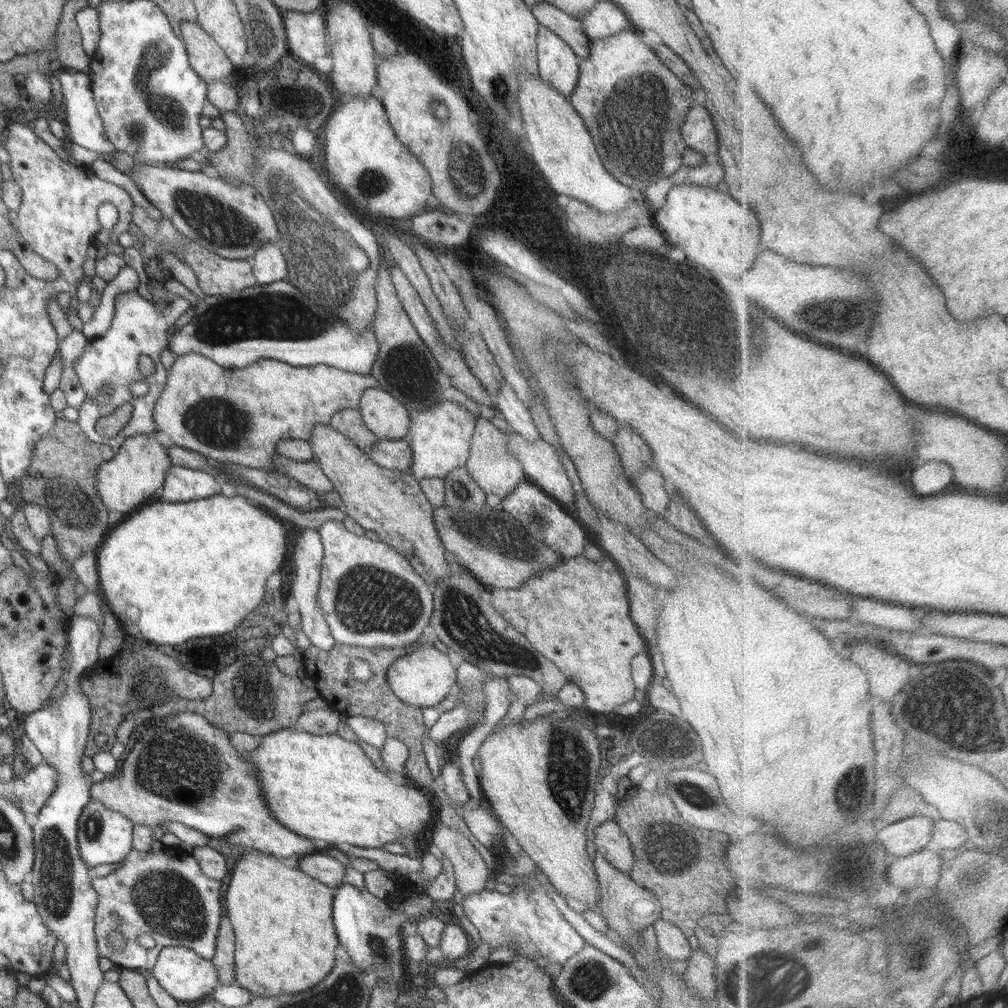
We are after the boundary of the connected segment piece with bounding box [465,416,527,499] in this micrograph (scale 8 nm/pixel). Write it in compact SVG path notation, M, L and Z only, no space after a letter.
M480 416L475 422L475 430L471 439L469 457L465 464L470 477L476 481L476 485L484 489L484 492L492 492L500 499L508 497L510 492L527 480L527 474L523 471L519 460L508 452L505 432L492 424L490 419Z

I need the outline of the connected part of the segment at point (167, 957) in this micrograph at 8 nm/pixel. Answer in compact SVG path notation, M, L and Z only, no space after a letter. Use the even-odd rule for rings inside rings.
M166 946L160 951L156 964L150 969L151 976L180 1003L194 1002L206 998L218 986L217 968L211 960L200 957L190 948Z

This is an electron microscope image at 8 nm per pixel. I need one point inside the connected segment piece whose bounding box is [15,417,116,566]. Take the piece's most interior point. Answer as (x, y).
(61, 479)

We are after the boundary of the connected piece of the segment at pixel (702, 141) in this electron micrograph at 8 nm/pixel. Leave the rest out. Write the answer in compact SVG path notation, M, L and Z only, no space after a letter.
M692 104L681 125L681 133L686 146L696 149L708 158L715 158L718 153L718 132L710 111L699 104Z

